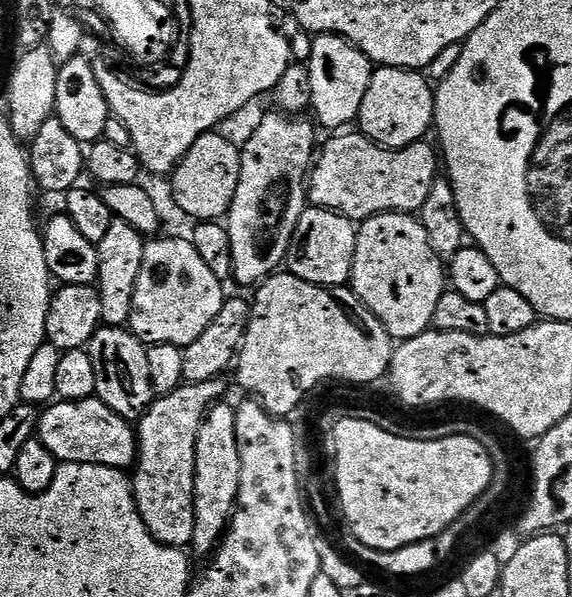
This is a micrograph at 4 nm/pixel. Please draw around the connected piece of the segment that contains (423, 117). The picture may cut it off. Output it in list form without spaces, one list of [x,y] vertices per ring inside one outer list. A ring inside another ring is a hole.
[[[383,66],[374,69],[371,85],[367,88],[367,96],[363,96],[363,108],[359,108],[357,122],[360,133],[384,150],[402,150],[422,141],[426,137],[425,133],[428,130],[430,133],[435,126],[435,90],[430,79],[424,73],[404,70],[398,66]]]

